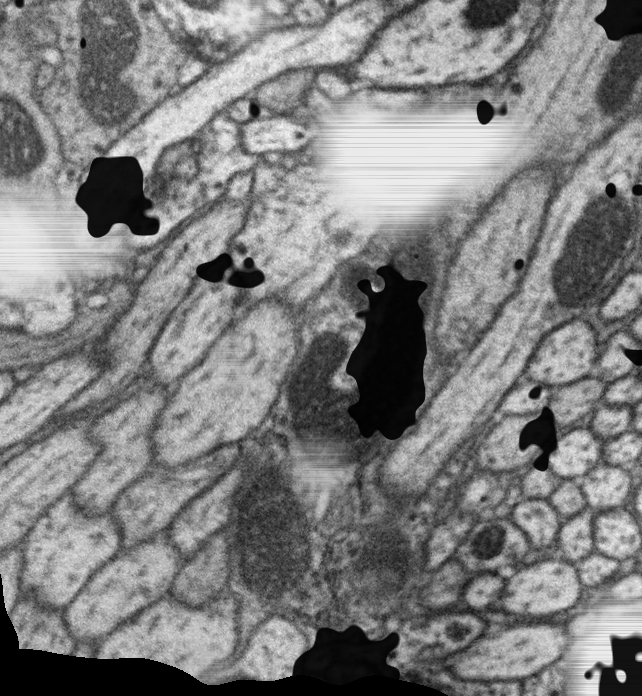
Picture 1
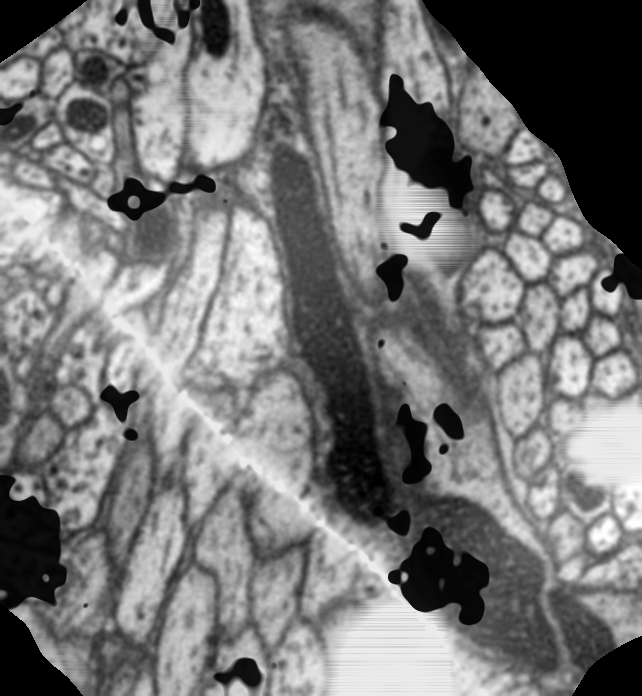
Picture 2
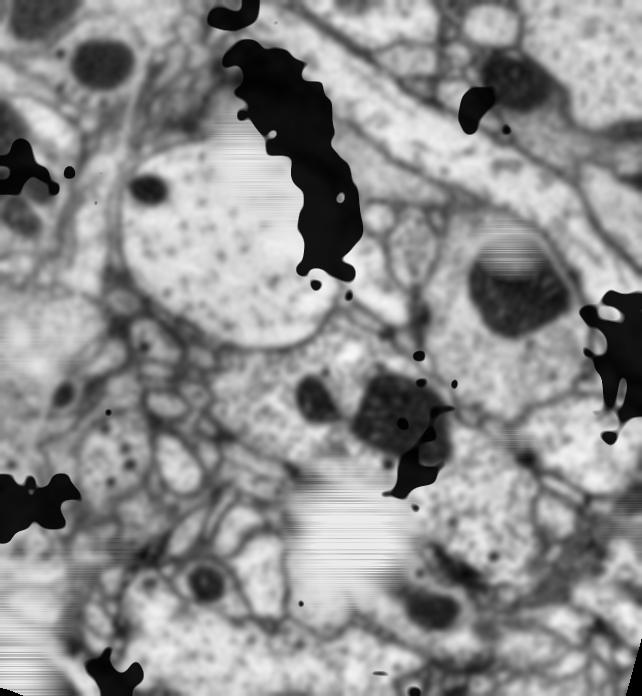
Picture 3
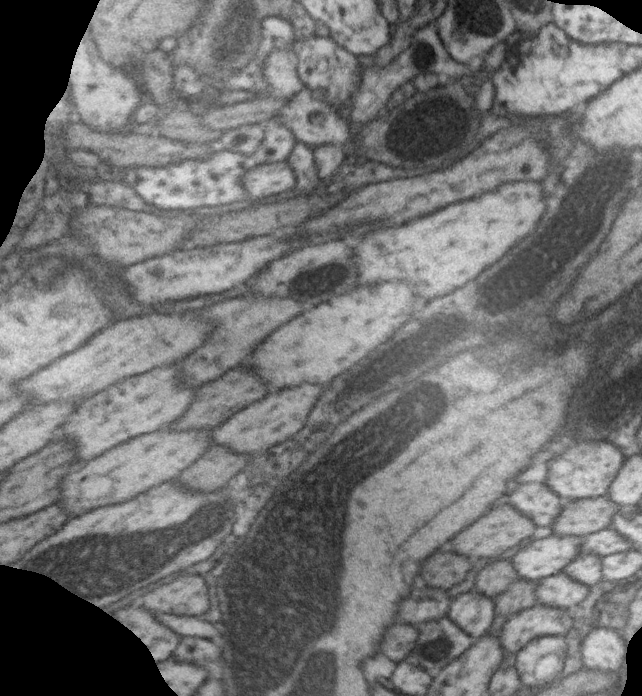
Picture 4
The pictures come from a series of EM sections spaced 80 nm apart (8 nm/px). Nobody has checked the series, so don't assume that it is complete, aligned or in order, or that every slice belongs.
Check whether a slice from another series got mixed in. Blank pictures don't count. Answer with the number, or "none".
3

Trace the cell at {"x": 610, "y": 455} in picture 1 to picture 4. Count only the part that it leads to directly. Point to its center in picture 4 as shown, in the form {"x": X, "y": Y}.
{"x": 586, "y": 569}

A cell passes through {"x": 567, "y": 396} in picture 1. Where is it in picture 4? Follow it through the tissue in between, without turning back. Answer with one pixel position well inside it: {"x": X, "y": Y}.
{"x": 582, "y": 517}

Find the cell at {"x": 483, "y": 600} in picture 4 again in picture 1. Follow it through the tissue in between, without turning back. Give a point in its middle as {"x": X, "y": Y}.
{"x": 535, "y": 517}

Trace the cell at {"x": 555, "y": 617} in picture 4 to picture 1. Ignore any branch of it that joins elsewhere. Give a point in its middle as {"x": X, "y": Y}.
{"x": 577, "y": 534}

